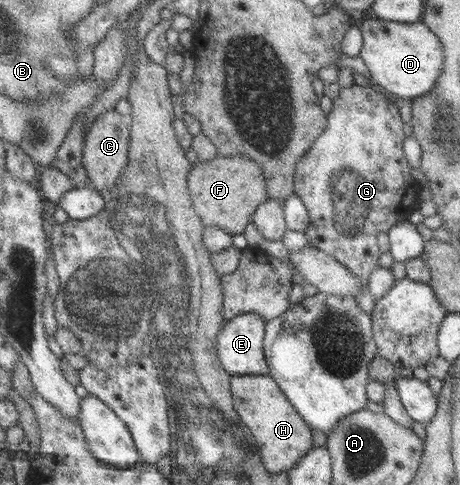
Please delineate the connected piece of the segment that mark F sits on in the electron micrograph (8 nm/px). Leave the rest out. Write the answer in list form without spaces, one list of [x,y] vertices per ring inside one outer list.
[[[245,155],[235,157],[217,156],[212,160],[198,160],[191,170],[189,176],[189,187],[192,192],[192,199],[205,227],[222,227],[227,233],[239,235],[245,233],[247,225],[254,223],[257,208],[269,199],[268,184],[264,175],[265,169],[261,163]]]

